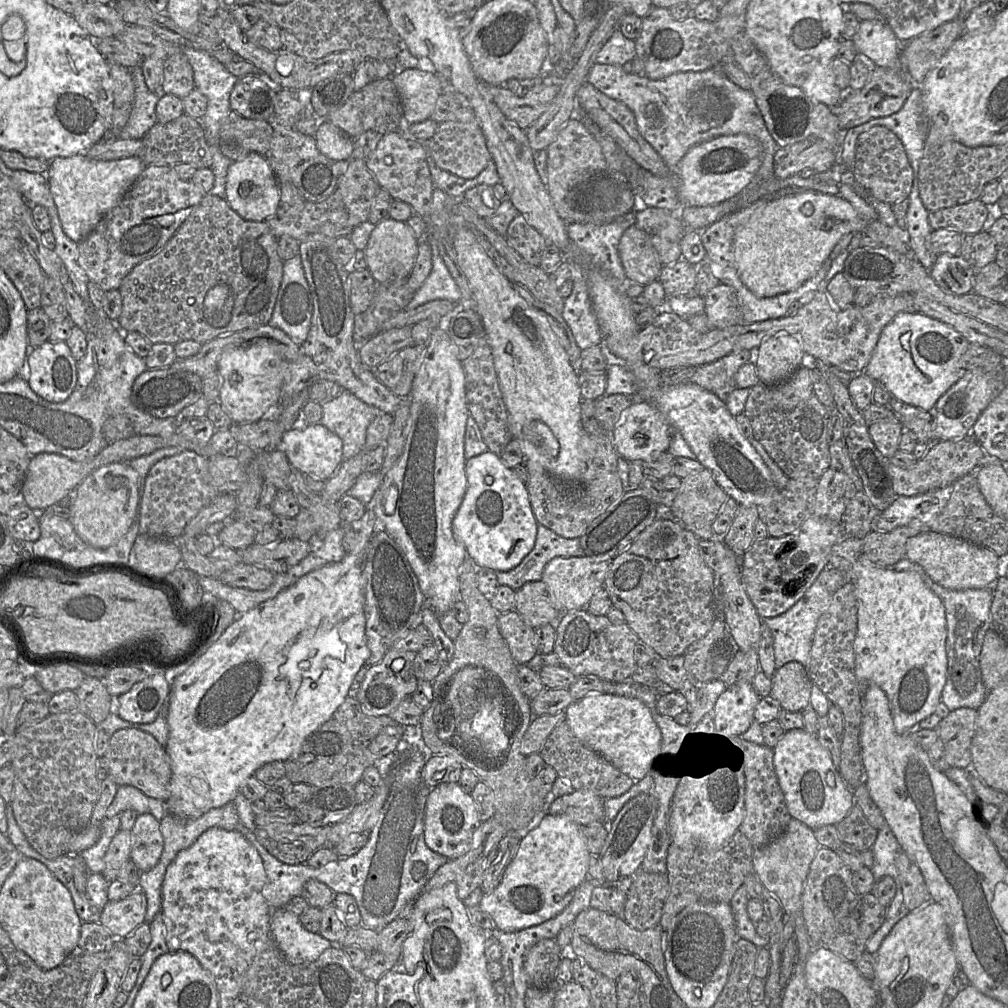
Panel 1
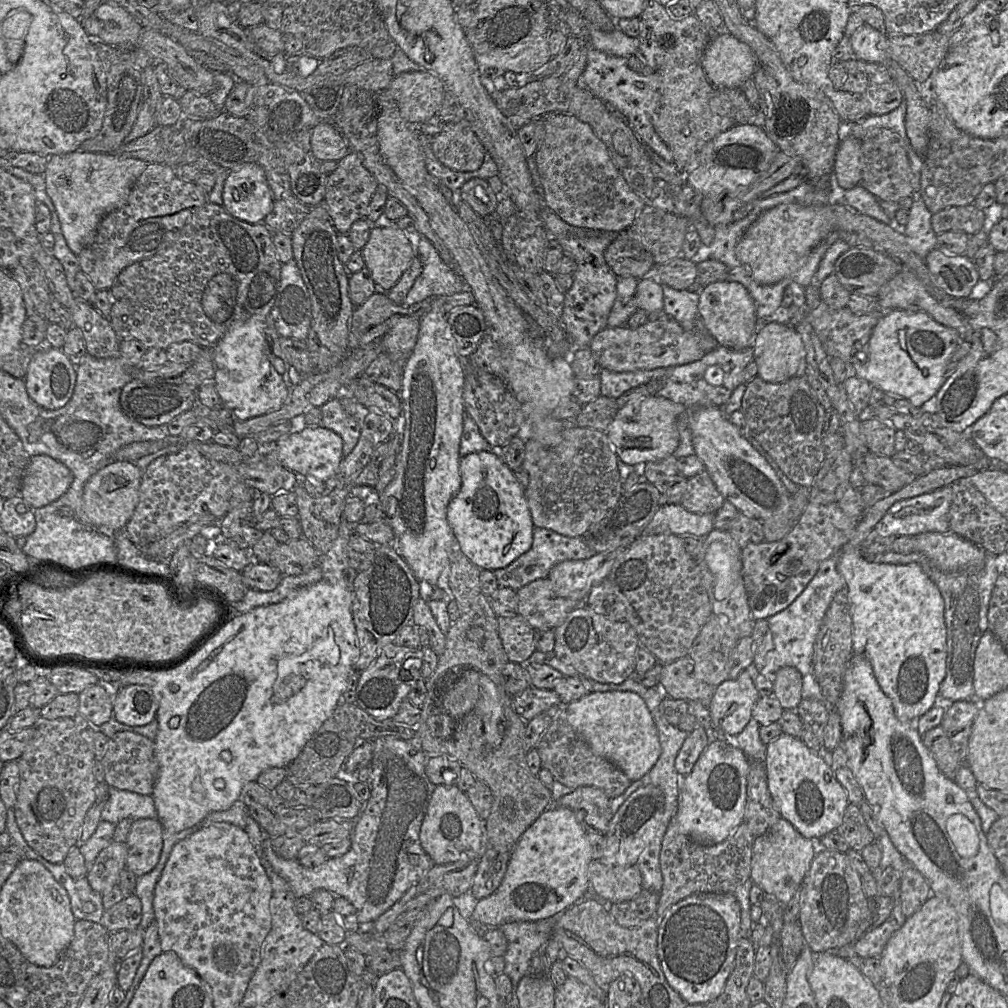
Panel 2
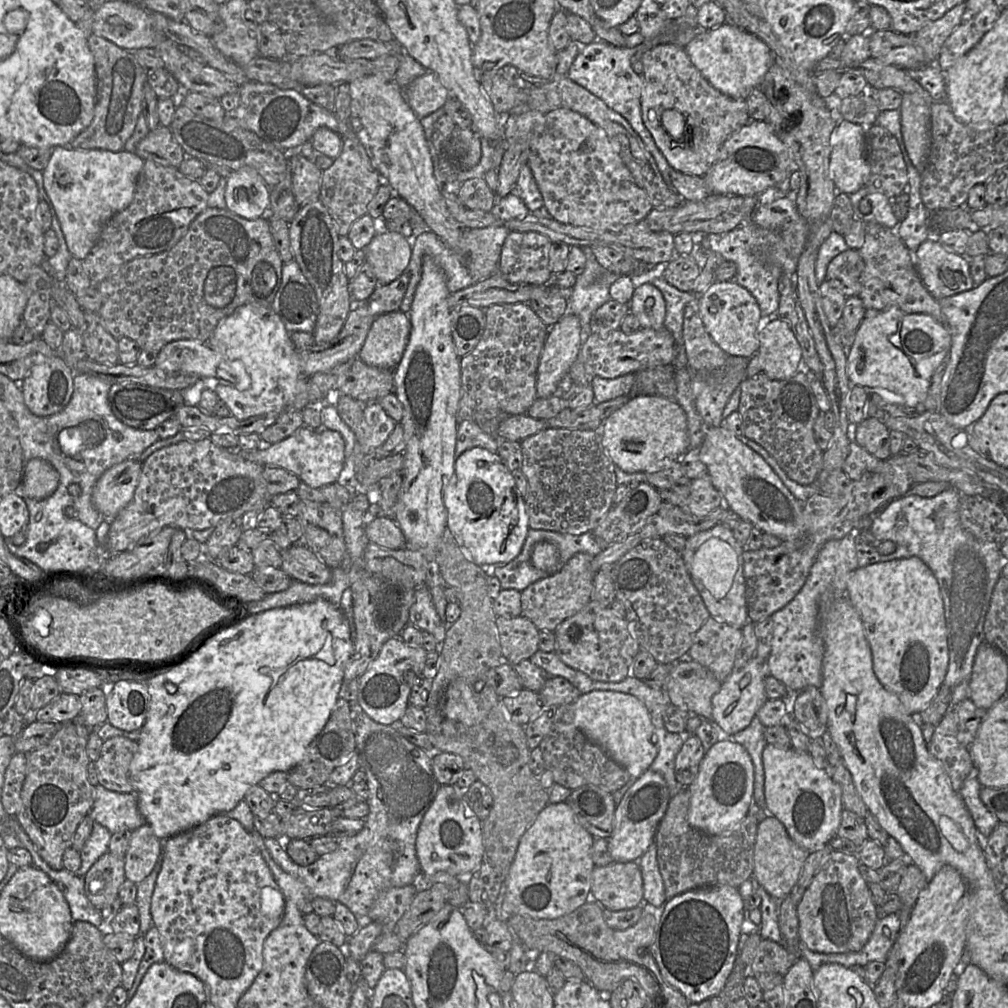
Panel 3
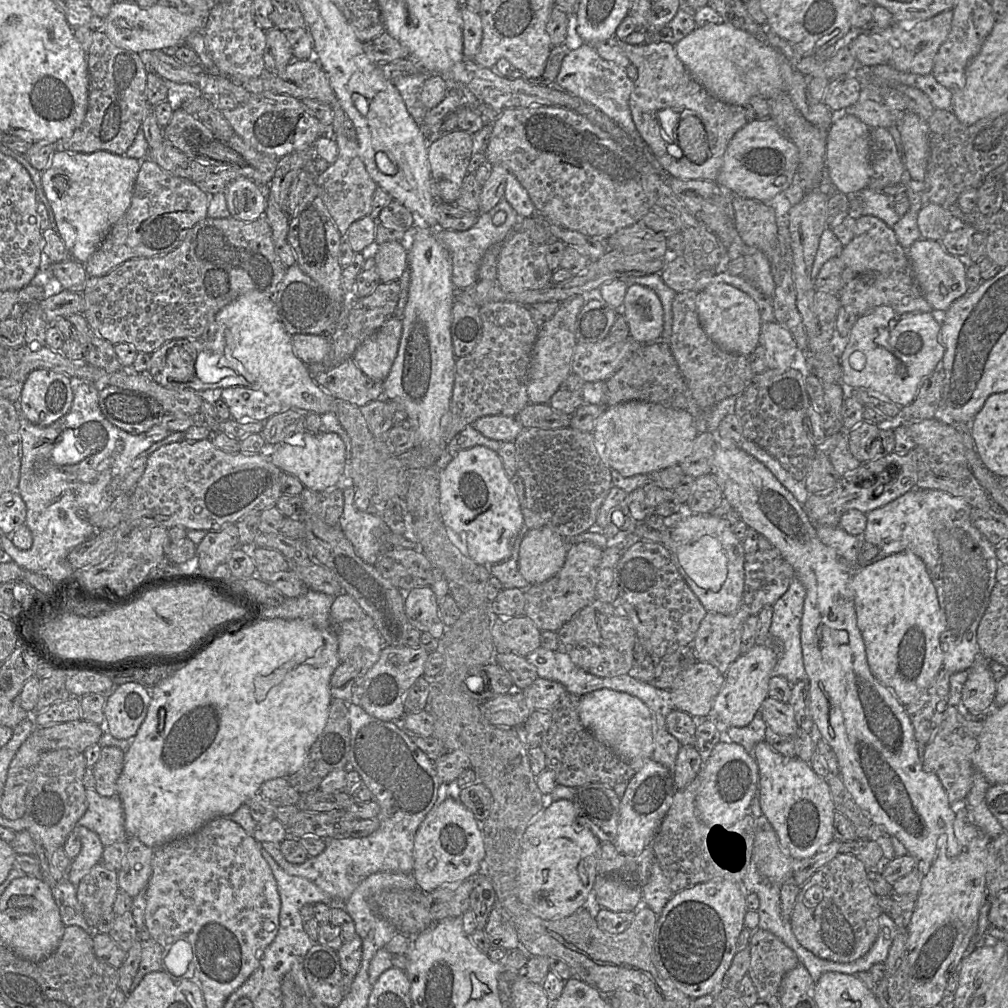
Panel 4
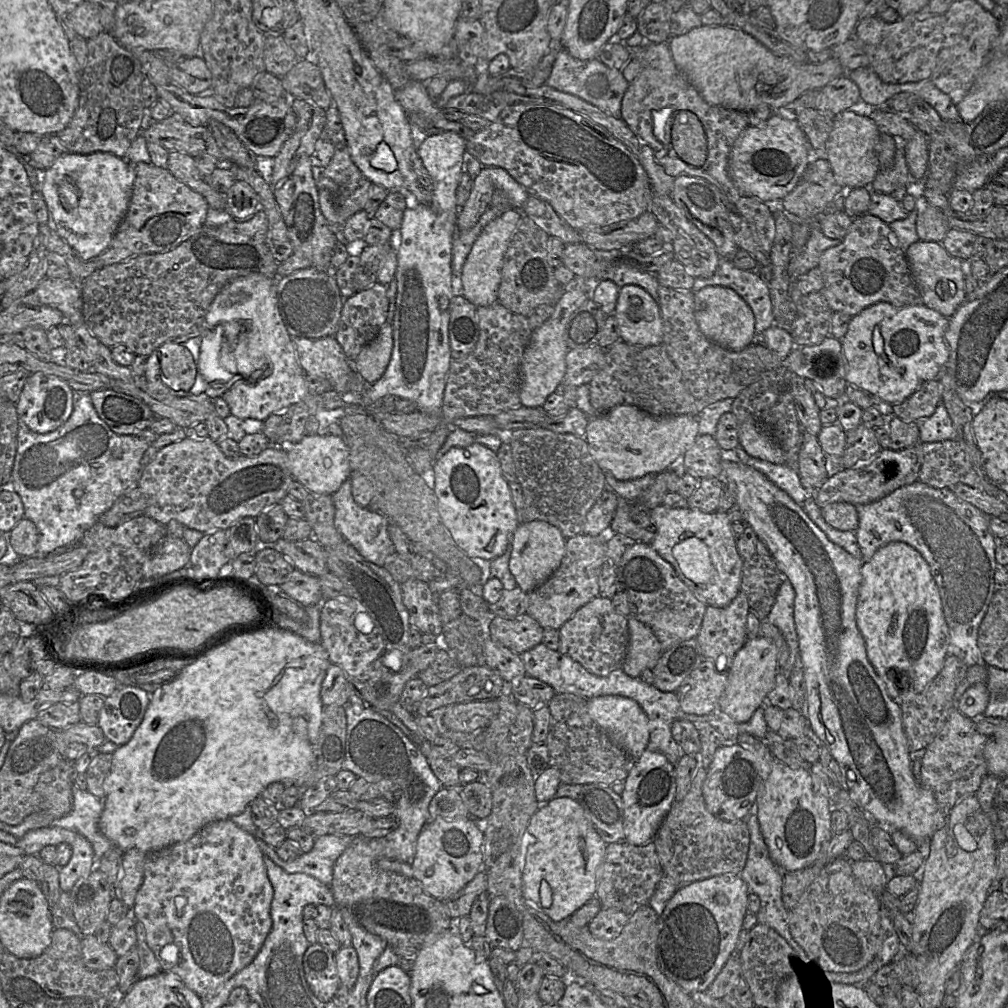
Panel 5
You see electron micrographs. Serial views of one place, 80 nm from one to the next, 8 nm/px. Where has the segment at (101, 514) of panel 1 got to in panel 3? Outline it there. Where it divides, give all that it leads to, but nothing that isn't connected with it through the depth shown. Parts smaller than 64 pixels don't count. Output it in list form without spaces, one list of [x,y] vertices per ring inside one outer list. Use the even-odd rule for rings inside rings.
[[[127,459],[107,469],[92,491],[92,504],[106,520],[112,520],[132,500],[142,462]]]

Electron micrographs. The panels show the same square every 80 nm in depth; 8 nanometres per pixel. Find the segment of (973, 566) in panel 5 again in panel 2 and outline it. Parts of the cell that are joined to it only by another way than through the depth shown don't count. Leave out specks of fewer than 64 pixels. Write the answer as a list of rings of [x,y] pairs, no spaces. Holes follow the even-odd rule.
[[[946,486],[931,493],[922,494],[894,503],[882,519],[875,525],[874,531],[880,536],[913,536],[924,532],[950,532],[948,514],[953,500],[953,487]],[[895,552],[883,553],[878,564],[906,565],[919,564],[927,576],[936,584],[944,601],[944,617],[946,625],[947,659],[946,674],[939,695],[952,702],[973,700],[974,658],[975,651],[983,634],[988,630],[987,612],[992,591],[999,576],[995,565],[997,555],[988,554],[984,567],[978,571],[943,571],[929,558],[917,552],[901,554]]]

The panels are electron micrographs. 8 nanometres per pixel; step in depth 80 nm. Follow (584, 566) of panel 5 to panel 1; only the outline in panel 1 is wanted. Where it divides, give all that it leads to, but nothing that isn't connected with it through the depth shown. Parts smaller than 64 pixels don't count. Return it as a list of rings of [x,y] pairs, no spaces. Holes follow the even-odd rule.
[[[542,580],[527,582],[516,590],[514,610],[533,629],[549,623],[556,628],[562,615],[552,603],[548,588]]]

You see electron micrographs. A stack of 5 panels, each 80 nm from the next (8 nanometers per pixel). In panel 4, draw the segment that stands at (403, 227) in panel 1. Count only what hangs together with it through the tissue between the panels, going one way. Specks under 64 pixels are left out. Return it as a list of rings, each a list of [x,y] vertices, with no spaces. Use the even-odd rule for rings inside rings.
[[[389,241],[377,245],[374,259],[382,283],[398,281],[408,268],[408,252],[400,241]]]

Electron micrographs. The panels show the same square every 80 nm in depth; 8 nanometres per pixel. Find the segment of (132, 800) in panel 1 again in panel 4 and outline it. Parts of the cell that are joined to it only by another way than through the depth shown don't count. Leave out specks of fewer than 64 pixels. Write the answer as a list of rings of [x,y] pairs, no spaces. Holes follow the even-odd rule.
[[[95,787],[85,789],[87,810],[78,825],[95,832],[104,847],[118,841],[127,841],[122,802],[118,795],[103,797]]]

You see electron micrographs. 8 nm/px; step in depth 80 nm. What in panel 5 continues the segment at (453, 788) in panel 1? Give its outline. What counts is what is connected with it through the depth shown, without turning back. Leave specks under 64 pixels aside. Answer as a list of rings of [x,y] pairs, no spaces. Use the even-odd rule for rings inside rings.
[[[473,818],[428,821],[418,835],[411,863],[413,877],[430,896],[446,901],[461,890],[483,866],[483,822]]]

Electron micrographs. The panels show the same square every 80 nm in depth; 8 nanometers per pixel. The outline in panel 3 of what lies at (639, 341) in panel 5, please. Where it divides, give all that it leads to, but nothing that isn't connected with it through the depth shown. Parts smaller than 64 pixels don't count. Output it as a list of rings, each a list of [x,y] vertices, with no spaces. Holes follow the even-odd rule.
[[[647,282],[635,288],[629,305],[629,313],[636,316],[641,328],[655,330],[664,327],[665,300],[661,291]]]

